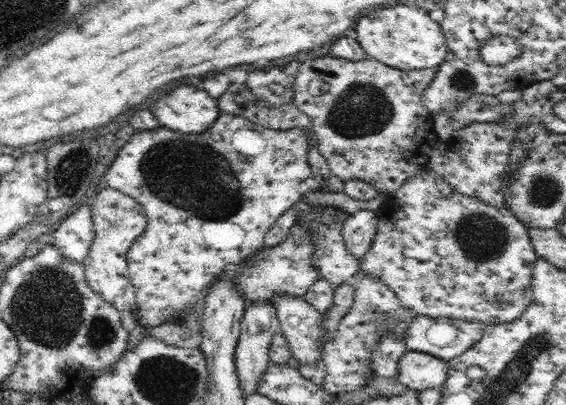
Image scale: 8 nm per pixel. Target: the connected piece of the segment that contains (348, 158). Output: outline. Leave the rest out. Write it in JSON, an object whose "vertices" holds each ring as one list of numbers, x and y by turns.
{"vertices":[[318,57,312,61,302,61,293,83,293,102,300,111,312,117,318,152,326,158,333,175,343,181,360,179,370,183,378,195,385,193,389,197,410,177,426,169,429,154,440,141,433,115,422,101,423,91,430,85,436,72,436,68,400,70,370,57,360,61]]}

